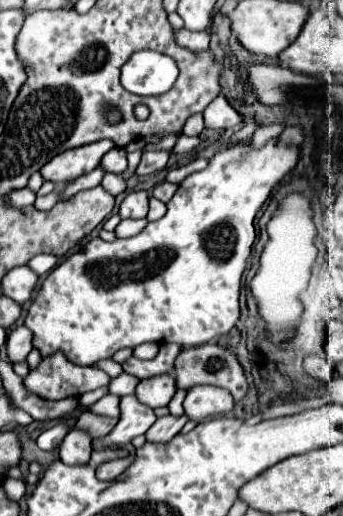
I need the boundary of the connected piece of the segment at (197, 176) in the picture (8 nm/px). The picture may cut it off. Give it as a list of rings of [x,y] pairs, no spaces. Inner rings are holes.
[[[279,138],[269,140],[261,148],[253,148],[251,142],[221,148],[209,158],[205,170],[187,176],[179,184],[175,196],[167,202],[167,214],[157,222],[149,222],[141,234],[113,242],[89,240],[79,252],[55,266],[39,286],[25,316],[25,326],[33,332],[33,346],[41,356],[61,350],[71,362],[93,366],[125,346],[173,342],[191,348],[227,334],[239,318],[241,274],[255,240],[255,214],[271,190],[295,170],[299,152],[297,146],[281,144]]]

